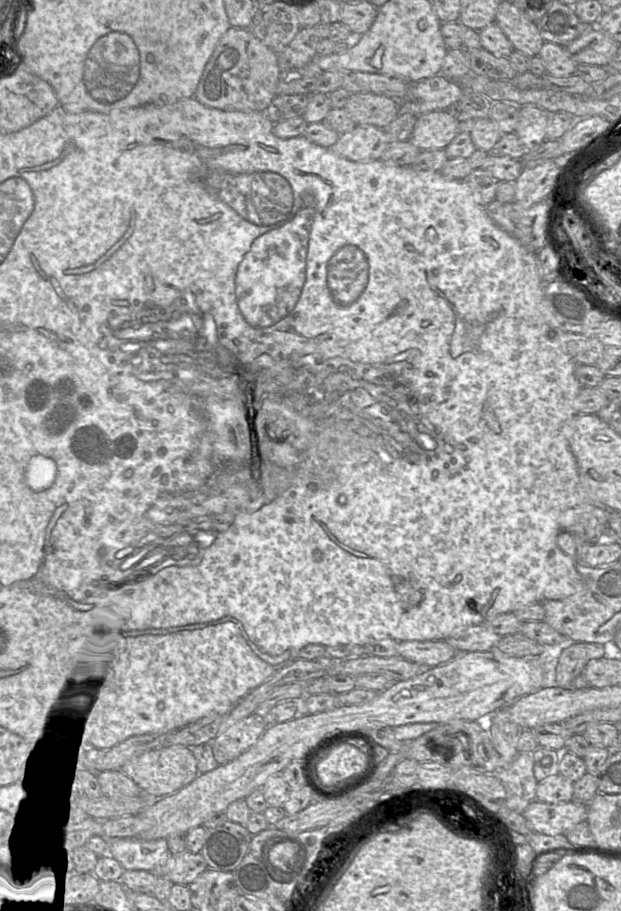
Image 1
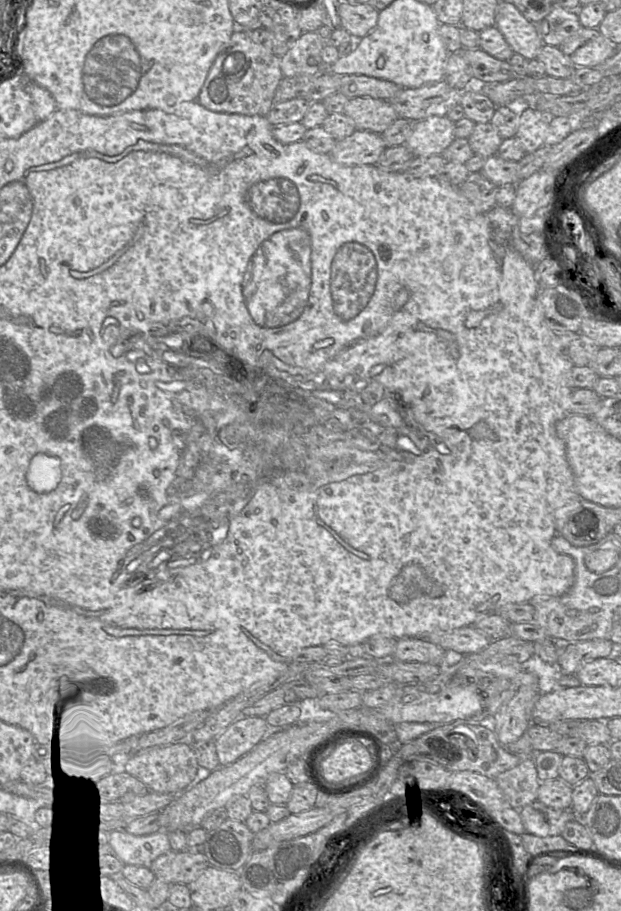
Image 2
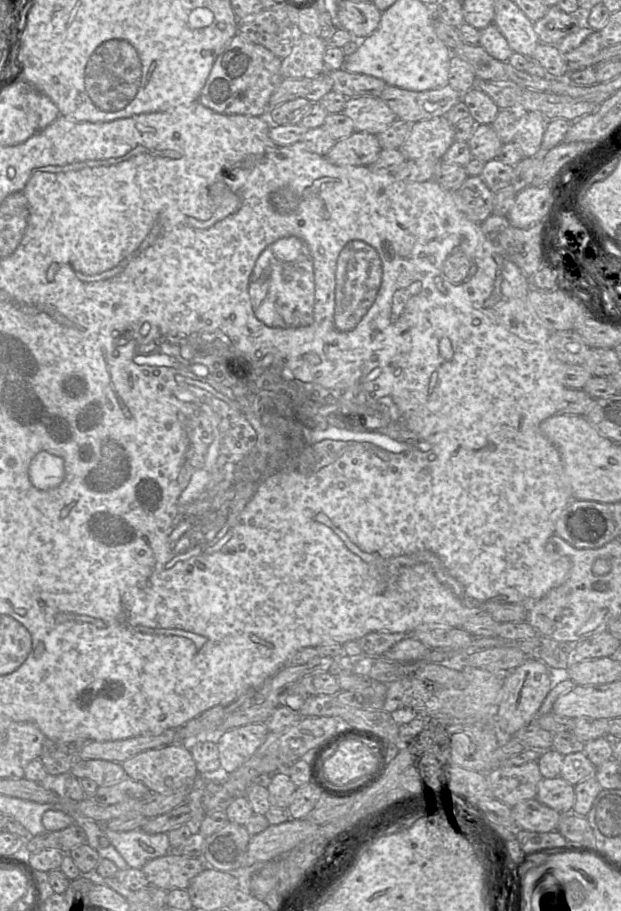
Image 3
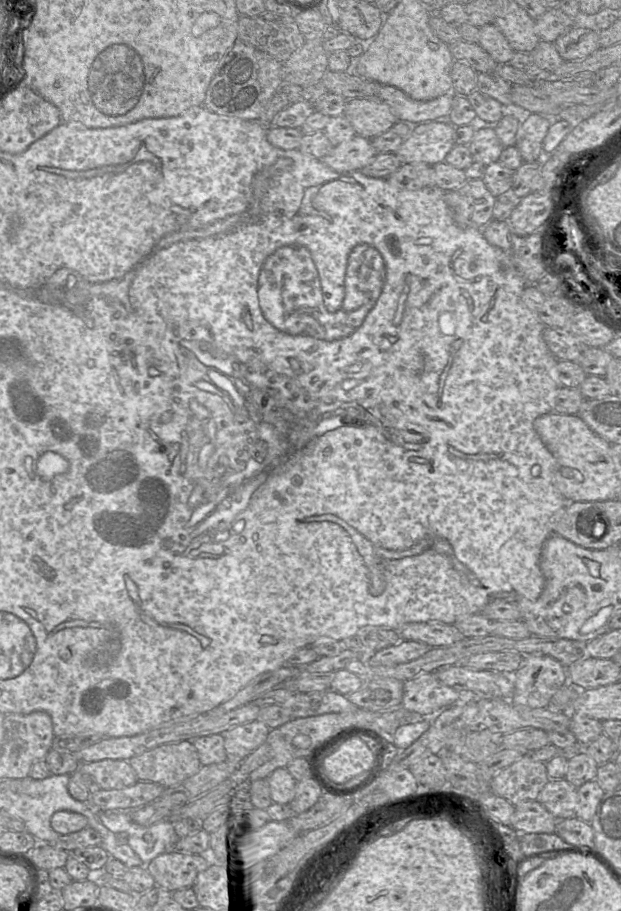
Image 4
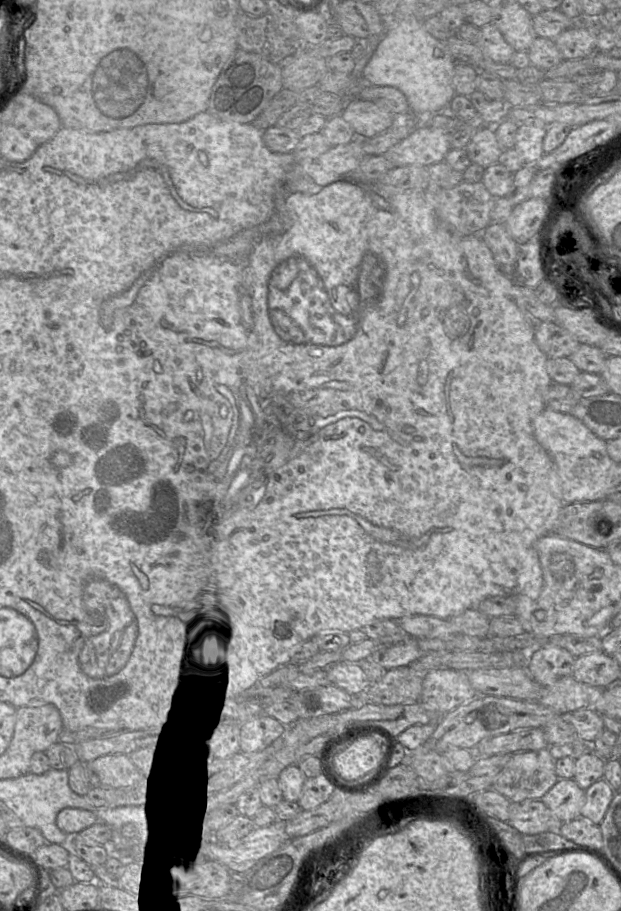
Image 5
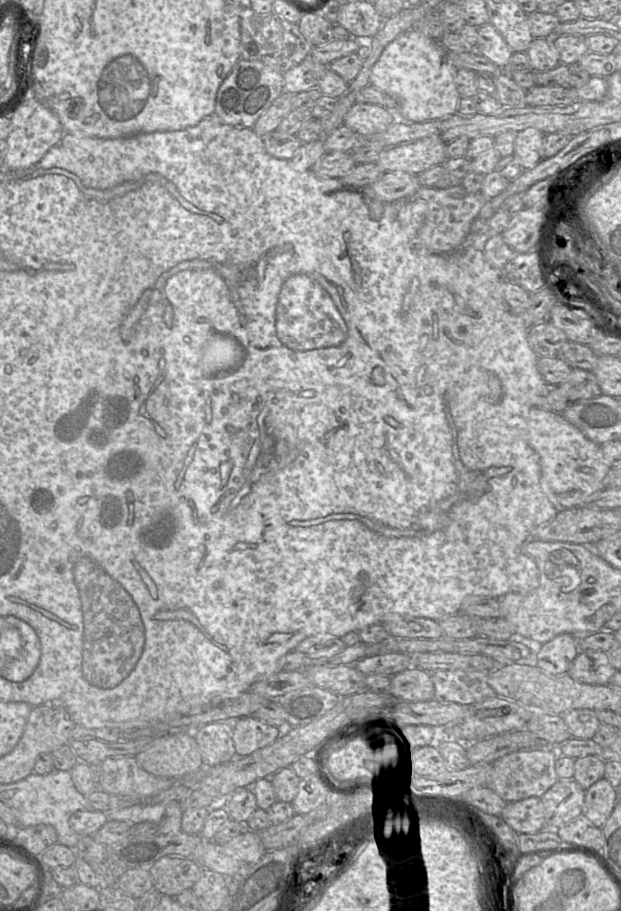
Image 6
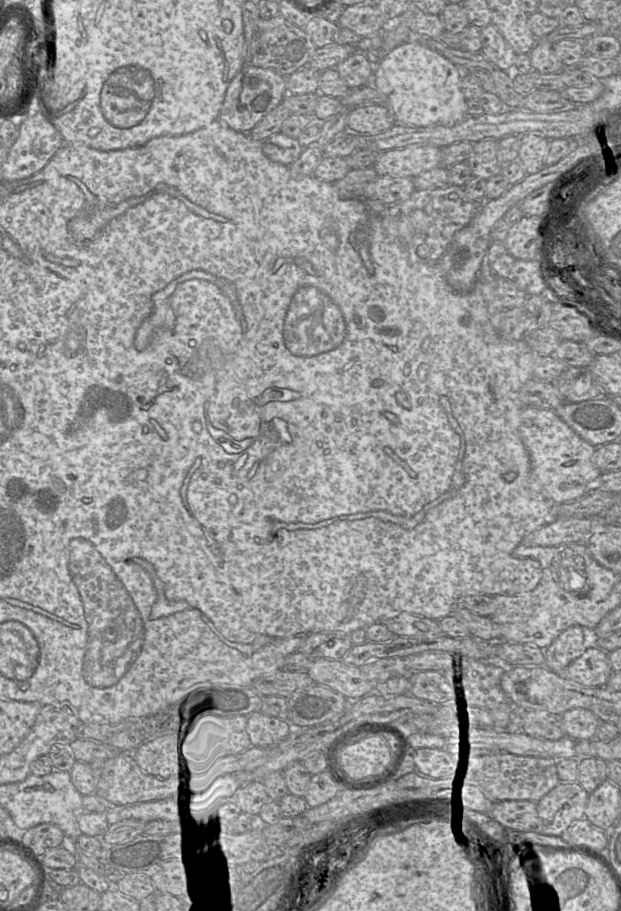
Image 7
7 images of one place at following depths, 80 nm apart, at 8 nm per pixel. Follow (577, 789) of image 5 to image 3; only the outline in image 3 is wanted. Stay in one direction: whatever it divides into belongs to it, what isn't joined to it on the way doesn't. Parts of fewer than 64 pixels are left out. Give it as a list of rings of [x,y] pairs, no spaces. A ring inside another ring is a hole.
[[[559,776],[543,778],[536,799],[561,814],[569,814],[573,811],[575,795],[575,786]]]

